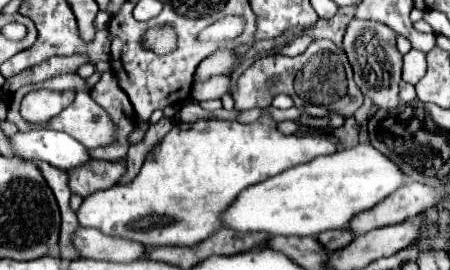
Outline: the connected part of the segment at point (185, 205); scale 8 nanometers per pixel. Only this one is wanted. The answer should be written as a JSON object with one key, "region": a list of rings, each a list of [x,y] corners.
{"region":[[[262,116],[252,124],[230,120],[198,120],[194,124],[174,122],[172,130],[146,156],[138,176],[128,184],[110,186],[84,198],[78,208],[78,224],[96,228],[102,234],[144,242],[144,246],[194,246],[222,228],[220,214],[234,202],[244,188],[264,182],[296,164],[304,164],[316,156],[336,152],[336,142],[326,136],[284,136],[276,130],[270,116]]]}

